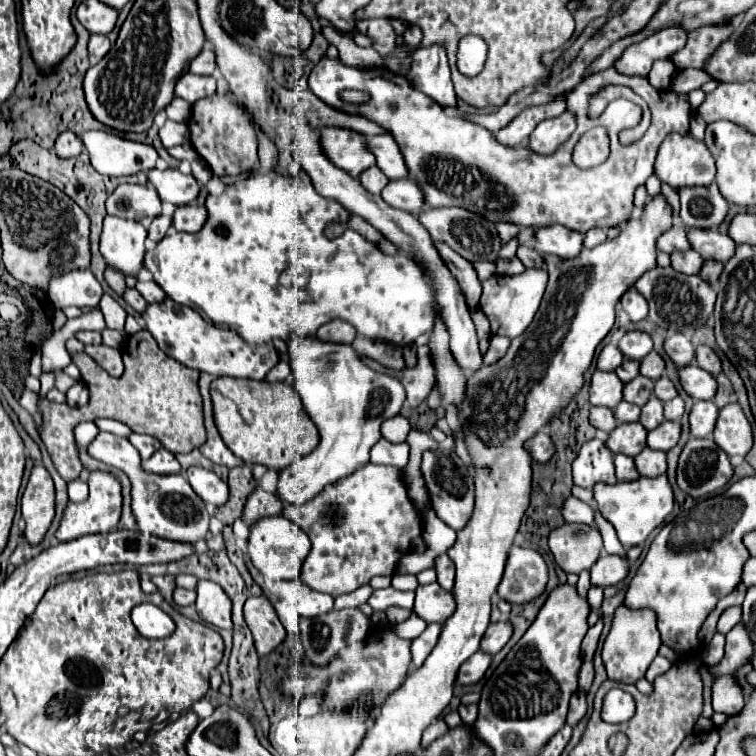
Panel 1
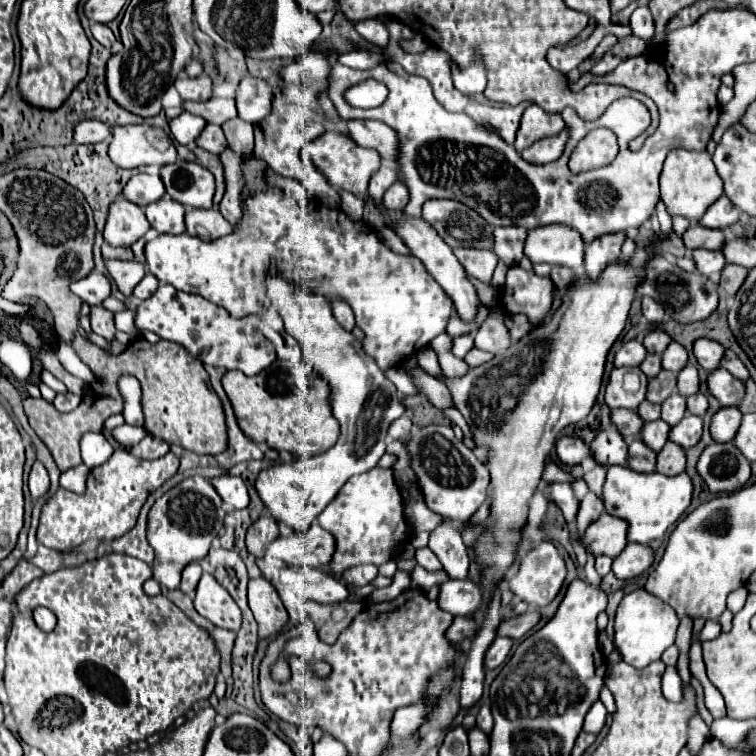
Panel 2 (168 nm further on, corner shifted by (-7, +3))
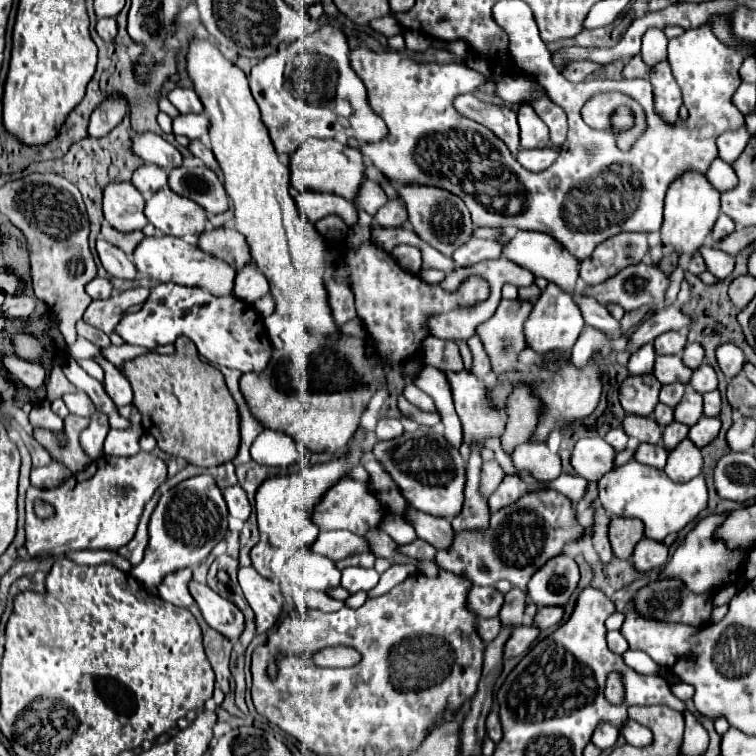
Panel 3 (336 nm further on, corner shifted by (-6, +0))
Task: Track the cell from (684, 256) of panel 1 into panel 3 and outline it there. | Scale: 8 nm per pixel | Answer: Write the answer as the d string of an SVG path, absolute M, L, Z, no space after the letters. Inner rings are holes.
M703 245L703 249L699 249L705 265L707 265L707 271L713 273L717 279L725 279L731 271L733 271L733 265L735 265L735 259L719 249L713 249L709 245Z

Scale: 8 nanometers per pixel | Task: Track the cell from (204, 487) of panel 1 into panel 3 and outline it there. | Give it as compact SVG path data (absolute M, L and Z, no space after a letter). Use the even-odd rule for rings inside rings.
M231 485L223 491L223 497L227 501L227 507L229 507L229 513L241 521L245 521L251 513L251 505L249 505L249 499L247 495L243 493L241 485Z

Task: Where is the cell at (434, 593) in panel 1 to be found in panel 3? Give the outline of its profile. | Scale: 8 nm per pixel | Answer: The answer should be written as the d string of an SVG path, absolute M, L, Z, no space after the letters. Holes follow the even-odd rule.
M471 587L471 593L467 593L467 605L473 609L471 613L479 617L497 617L503 595L495 587Z

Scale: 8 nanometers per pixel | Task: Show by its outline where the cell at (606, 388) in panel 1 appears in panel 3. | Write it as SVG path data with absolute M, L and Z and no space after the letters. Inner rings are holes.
M629 375L619 387L619 403L627 413L651 415L659 403L659 389L661 383L653 375Z

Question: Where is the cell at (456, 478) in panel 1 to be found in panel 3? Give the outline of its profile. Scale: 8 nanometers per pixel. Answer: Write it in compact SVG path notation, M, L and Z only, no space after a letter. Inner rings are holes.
M423 429L407 431L397 439L379 441L373 447L375 459L379 459L385 469L391 473L395 483L399 485L403 497L411 507L435 515L435 517L457 517L463 509L465 501L465 461L457 447L453 447L441 433L441 429Z

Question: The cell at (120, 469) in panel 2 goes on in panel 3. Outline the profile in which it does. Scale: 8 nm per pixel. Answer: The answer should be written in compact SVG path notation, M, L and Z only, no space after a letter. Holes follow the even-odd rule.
M141 451L135 457L95 459L87 469L75 473L55 489L29 487L25 523L27 553L31 557L57 557L86 549L119 549L127 545L135 535L145 503L165 479L167 465L153 453ZM35 501L49 503L53 515L45 519L37 517Z

